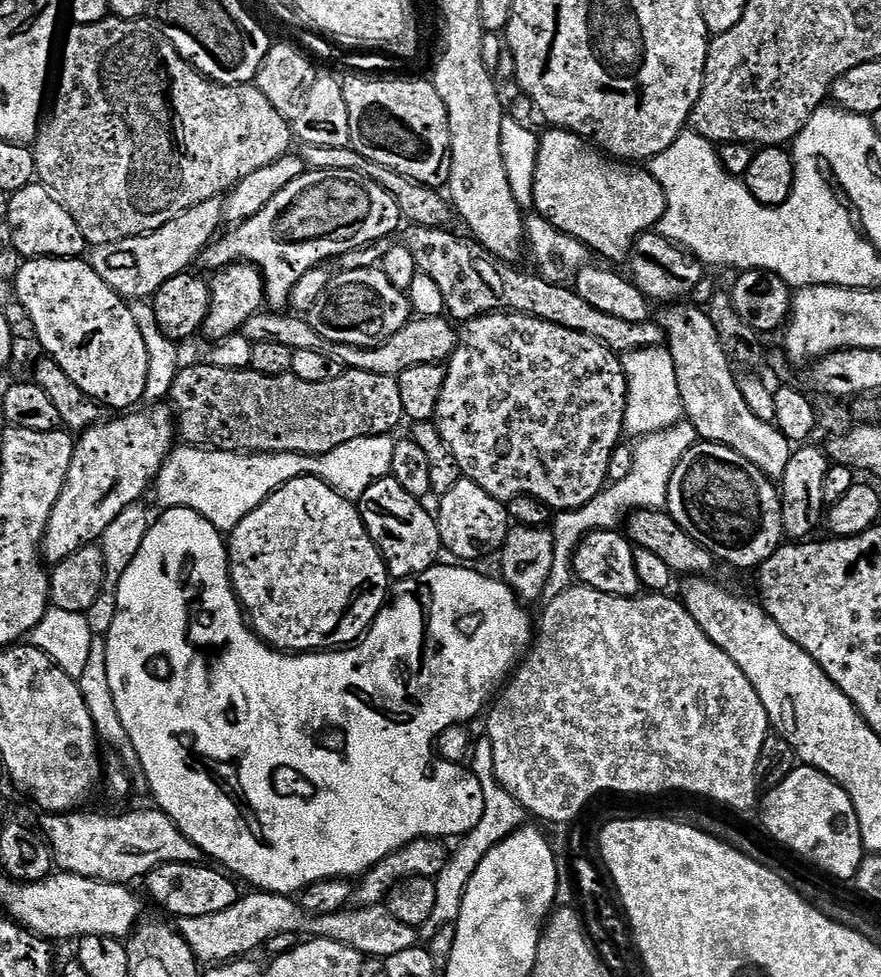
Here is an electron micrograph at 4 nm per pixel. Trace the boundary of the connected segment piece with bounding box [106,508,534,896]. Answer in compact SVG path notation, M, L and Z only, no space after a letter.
M166 508L159 514L161 516L157 520L155 517L151 521L138 554L134 555L134 560L118 583L117 613L106 635L106 674L110 674L110 690L114 694L114 706L118 706L118 718L122 718L122 726L126 726L126 734L138 754L139 771L148 780L147 791L152 792L156 799L153 800L155 807L165 812L174 826L178 826L178 830L182 830L182 834L186 834L186 838L190 838L190 842L194 842L194 846L198 846L209 861L215 862L233 877L252 884L248 886L253 889L292 896L323 880L360 878L391 852L406 847L416 839L463 838L467 832L474 830L474 826L478 826L478 818L482 818L484 809L478 778L464 764L441 760L434 751L434 745L442 730L455 724L467 725L468 720L485 711L501 685L513 675L521 659L520 648L527 649L533 643L534 620L528 617L529 609L502 579L483 576L472 569L475 567L457 566L455 563L445 568L430 567L420 576L395 585L394 595L359 642L339 650L289 654L265 644L252 631L246 613L240 607L240 600L232 589L228 545L221 532L206 522L202 514L189 508Z

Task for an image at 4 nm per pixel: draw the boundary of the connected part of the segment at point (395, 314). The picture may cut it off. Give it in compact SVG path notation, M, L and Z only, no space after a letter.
M379 267L359 268L333 275L324 296L310 313L312 329L328 344L376 348L386 343L413 319L412 302L386 278Z

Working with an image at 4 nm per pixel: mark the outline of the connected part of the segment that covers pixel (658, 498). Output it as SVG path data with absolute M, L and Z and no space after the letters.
M681 422L670 426L661 432L649 436L641 436L635 441L632 448L632 465L630 474L622 478L622 482L605 487L586 506L575 508L573 512L560 512L551 523L550 529L554 540L554 565L552 572L544 587L543 597L552 599L564 593L574 580L572 558L580 544L581 538L587 533L596 532L598 529L619 529L625 523L626 517L645 508L663 509L668 502L670 478L674 478L674 470L678 462L698 442L694 426Z

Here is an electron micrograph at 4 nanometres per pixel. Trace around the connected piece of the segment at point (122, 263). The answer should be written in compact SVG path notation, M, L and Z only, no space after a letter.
M223 199L207 200L174 218L174 222L166 222L156 232L147 236L126 238L117 244L105 244L91 249L90 263L92 269L125 300L148 300L155 296L162 282L170 282L180 272L187 272L192 263L201 259L202 253L209 244L217 239L216 231L226 220L226 204Z

